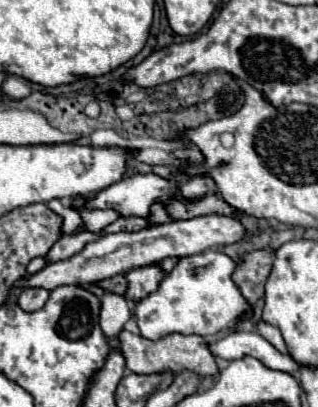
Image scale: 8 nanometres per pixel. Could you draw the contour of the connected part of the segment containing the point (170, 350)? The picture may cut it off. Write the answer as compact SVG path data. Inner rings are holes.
M123 331L119 335L119 339L121 339L121 353L125 357L125 363L133 373L165 373L165 371L181 373L181 371L193 371L199 377L215 377L219 373L217 357L211 353L207 339L203 339L201 335L173 333L173 335L167 335L163 339L149 341L145 337L141 337L141 335L133 335L129 331Z

